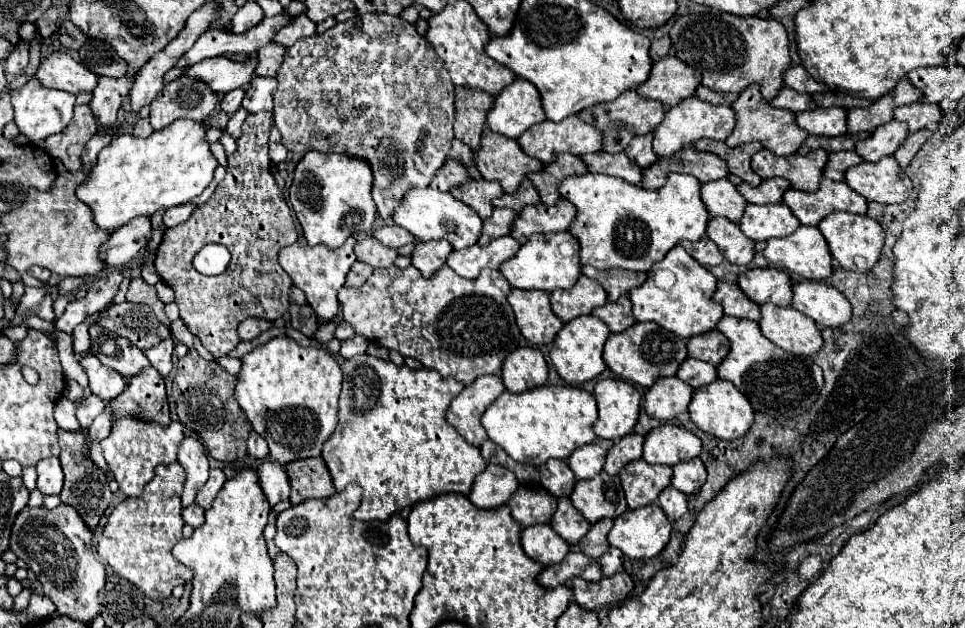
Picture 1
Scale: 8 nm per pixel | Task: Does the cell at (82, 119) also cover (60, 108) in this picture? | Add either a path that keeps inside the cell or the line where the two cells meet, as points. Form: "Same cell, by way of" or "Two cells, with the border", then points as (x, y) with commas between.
Two cells, with the border (45, 139), (53, 134), (62, 132), (69, 125), (69, 122), (73, 119), (74, 107), (76, 106)

